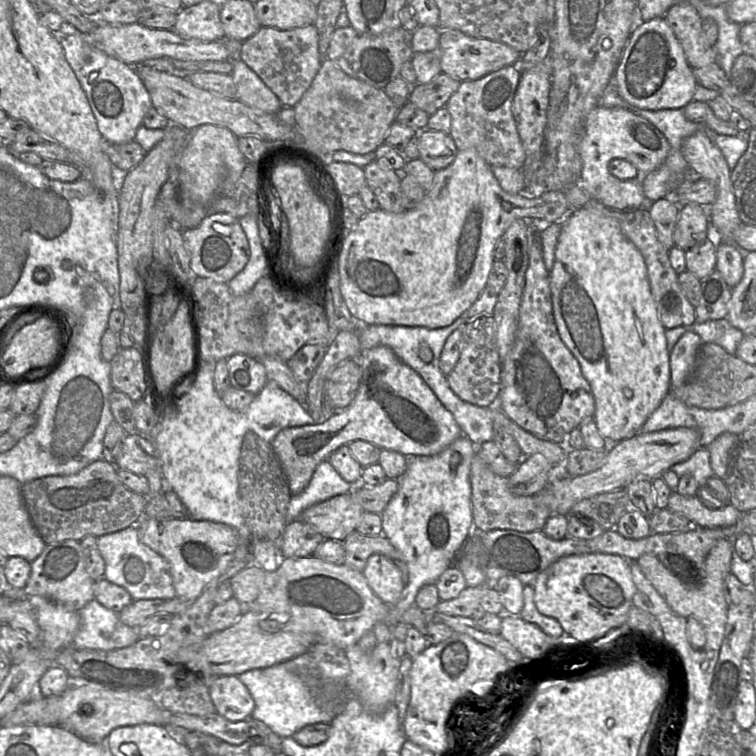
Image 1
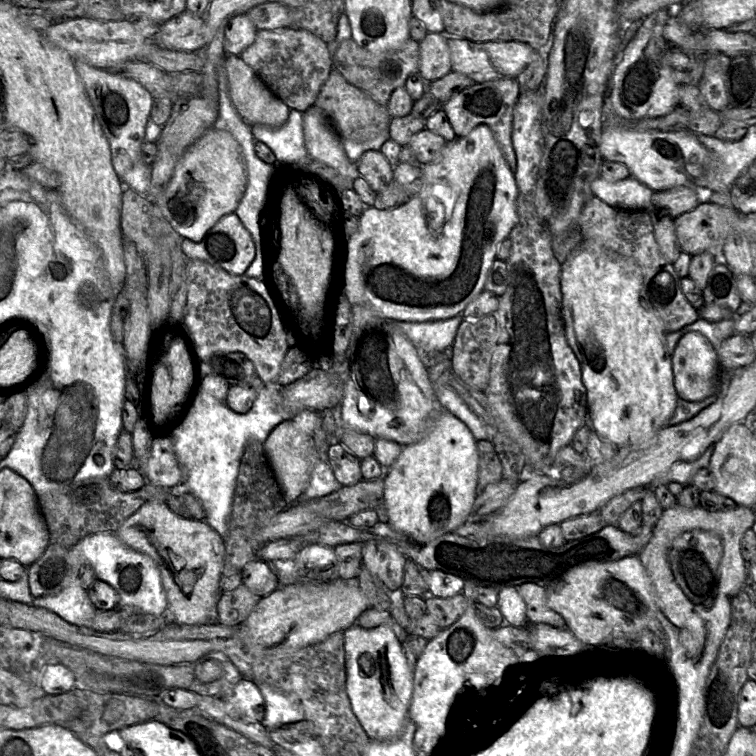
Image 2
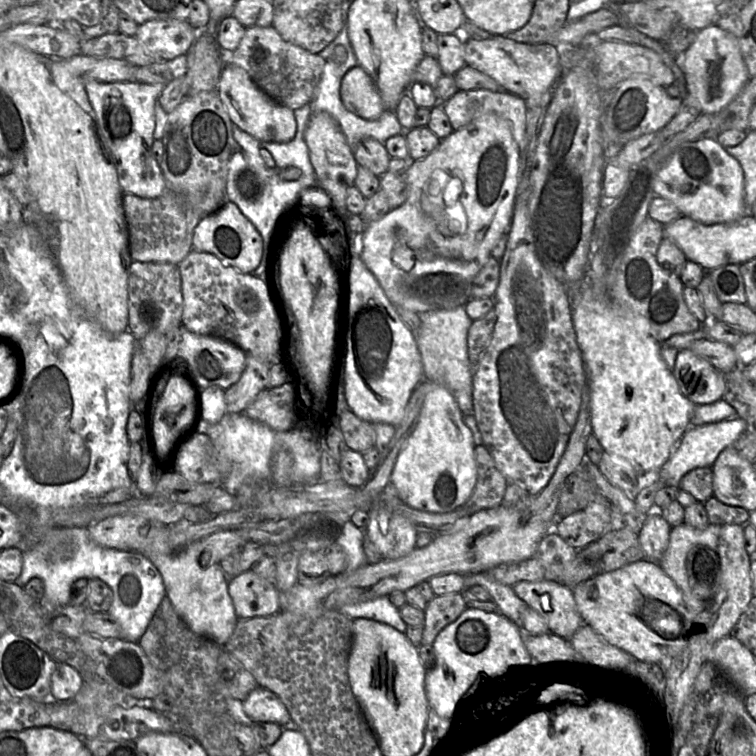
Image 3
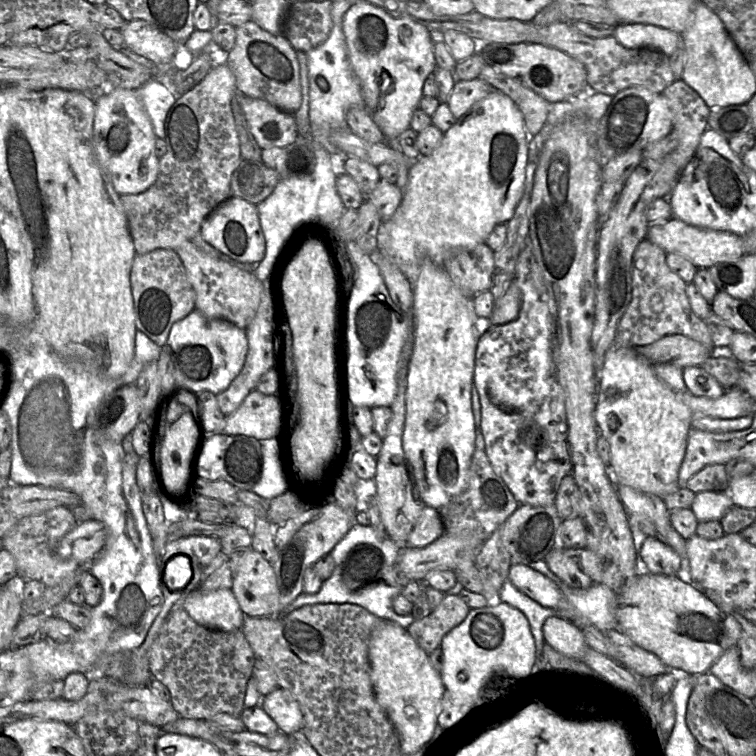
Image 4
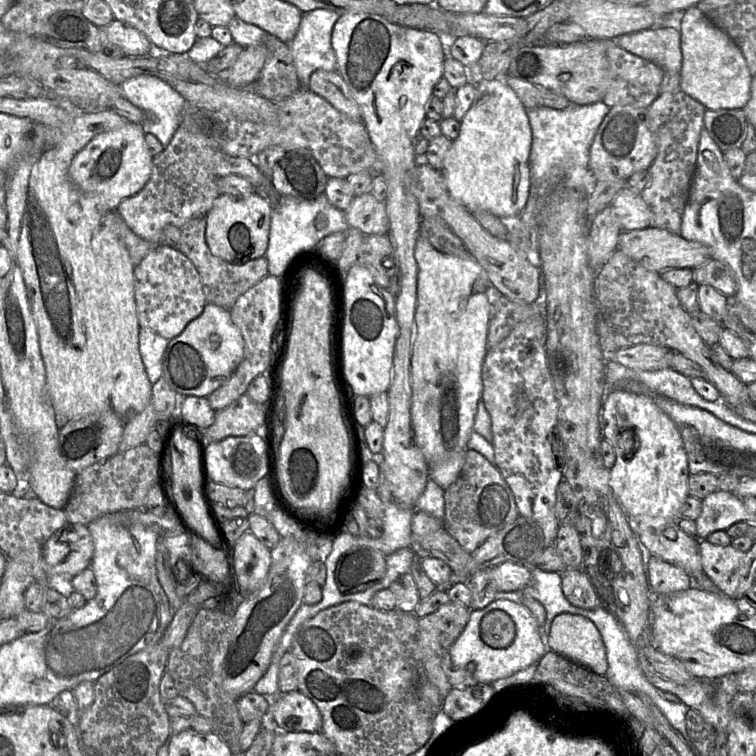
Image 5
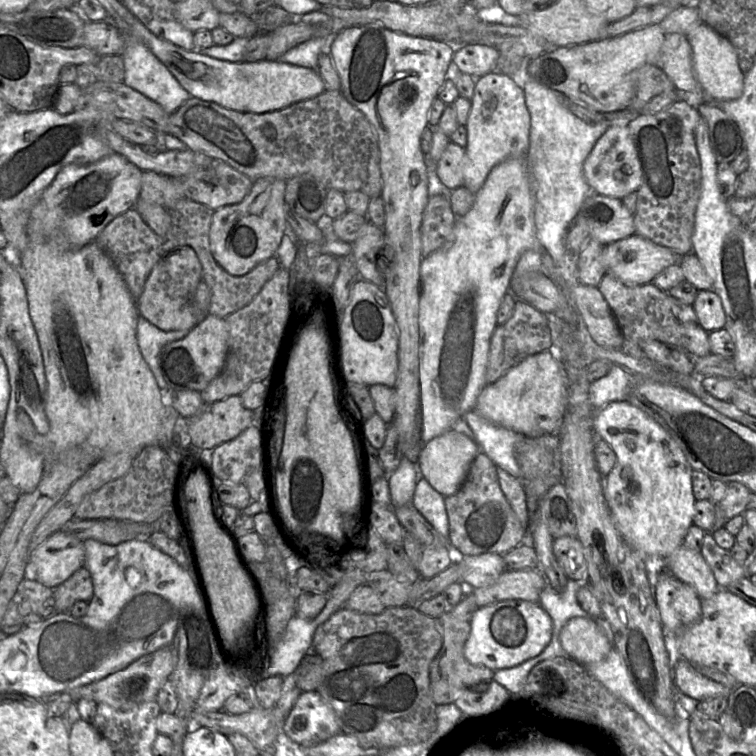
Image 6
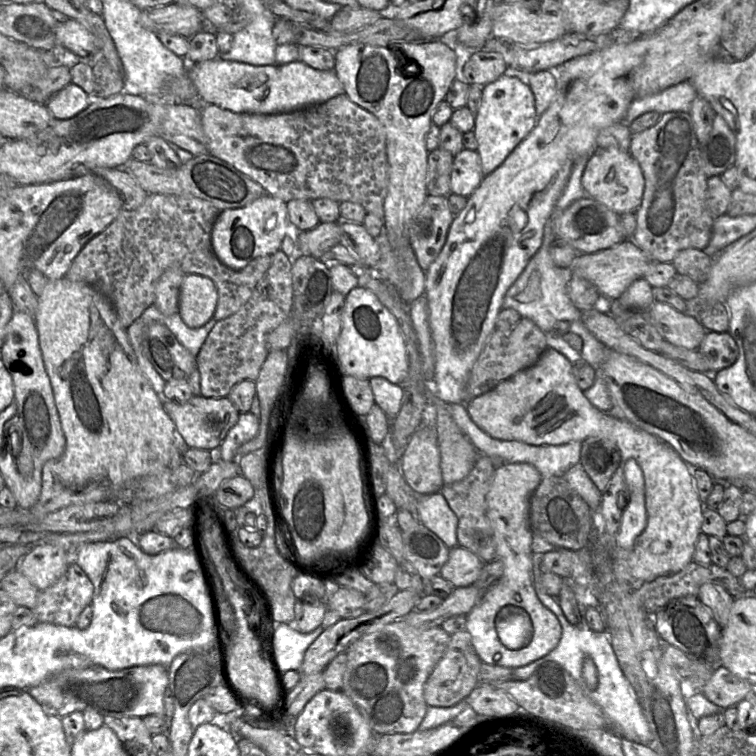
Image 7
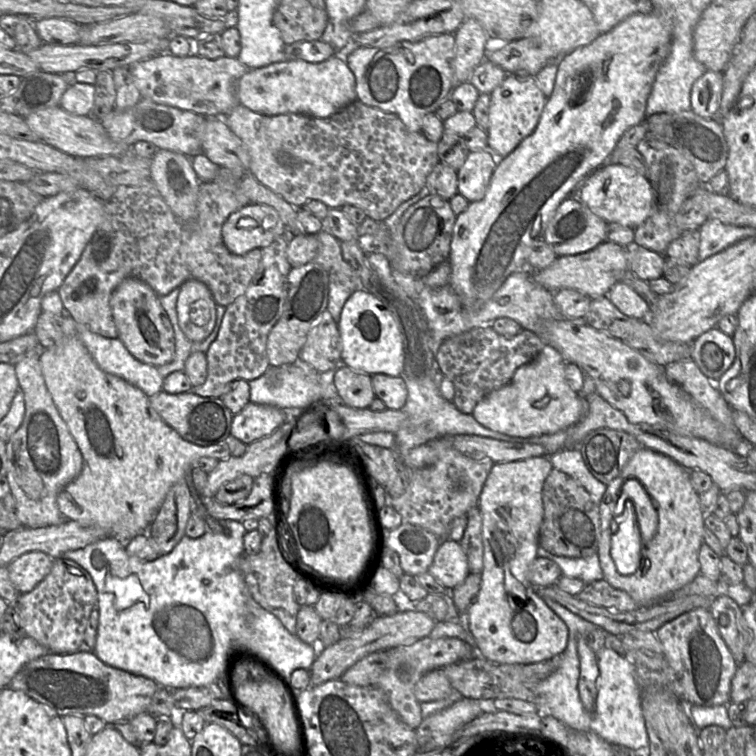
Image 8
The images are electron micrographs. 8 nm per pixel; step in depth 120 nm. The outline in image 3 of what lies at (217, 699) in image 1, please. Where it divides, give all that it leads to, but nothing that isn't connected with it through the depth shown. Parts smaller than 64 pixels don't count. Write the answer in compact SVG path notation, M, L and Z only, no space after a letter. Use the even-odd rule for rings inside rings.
M261 686L252 690L242 701L244 712L254 722L272 722L282 728L291 724L291 716L285 704L272 691Z

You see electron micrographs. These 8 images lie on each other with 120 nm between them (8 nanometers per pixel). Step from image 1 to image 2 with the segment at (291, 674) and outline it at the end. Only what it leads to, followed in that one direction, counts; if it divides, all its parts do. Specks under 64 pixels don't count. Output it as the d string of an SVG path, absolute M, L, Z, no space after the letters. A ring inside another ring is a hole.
M255 683L265 702L265 715L262 725L268 730L284 724L297 723L305 720L305 714L299 703L266 683Z

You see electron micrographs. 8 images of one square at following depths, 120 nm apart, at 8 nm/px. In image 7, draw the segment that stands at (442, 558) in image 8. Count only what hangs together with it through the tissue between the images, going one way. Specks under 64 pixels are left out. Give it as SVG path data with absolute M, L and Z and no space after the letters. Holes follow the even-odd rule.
M457 545L450 548L449 557L439 575L455 588L470 586L475 583L484 566L484 562L471 551Z

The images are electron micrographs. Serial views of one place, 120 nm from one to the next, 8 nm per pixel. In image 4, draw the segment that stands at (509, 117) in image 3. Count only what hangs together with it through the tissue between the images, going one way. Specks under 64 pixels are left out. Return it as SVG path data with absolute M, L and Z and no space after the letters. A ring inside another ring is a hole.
M479 78L456 81L447 104L453 116L460 119L476 102L488 96L494 89Z

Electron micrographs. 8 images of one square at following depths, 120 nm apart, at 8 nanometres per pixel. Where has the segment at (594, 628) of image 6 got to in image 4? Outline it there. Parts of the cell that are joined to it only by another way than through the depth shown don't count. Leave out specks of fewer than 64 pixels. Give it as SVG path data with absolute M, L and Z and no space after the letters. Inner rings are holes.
M552 616L543 624L544 641L557 652L575 659L583 659L588 649L582 629L569 620Z

